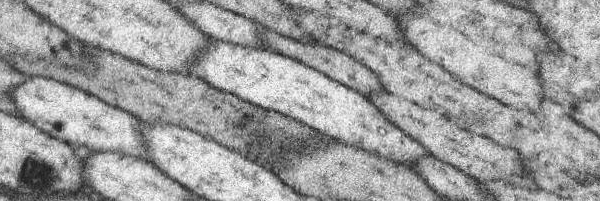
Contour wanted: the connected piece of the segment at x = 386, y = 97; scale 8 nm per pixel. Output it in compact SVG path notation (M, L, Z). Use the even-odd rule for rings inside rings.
M387 90L379 92L370 99L395 126L399 126L401 130L405 131L405 134L421 142L435 156L435 159L439 158L443 162L449 162L457 166L459 170L475 176L477 180L485 180L485 182L487 180L505 180L515 174L525 174L521 158L517 154L509 154L509 150L501 148L499 144L495 144L489 138L479 138L479 135L467 132L463 126L457 126L455 122L451 122L450 118L436 110L426 109Z

